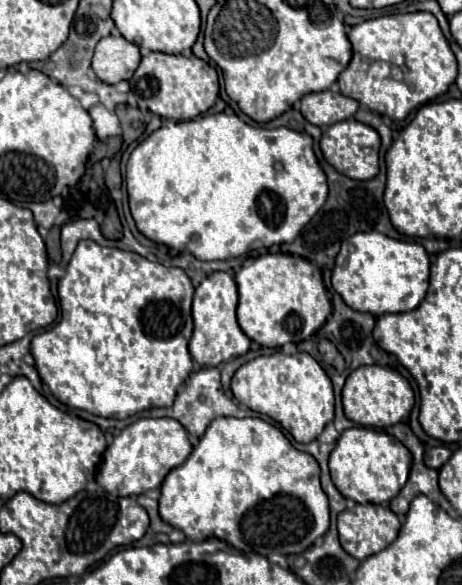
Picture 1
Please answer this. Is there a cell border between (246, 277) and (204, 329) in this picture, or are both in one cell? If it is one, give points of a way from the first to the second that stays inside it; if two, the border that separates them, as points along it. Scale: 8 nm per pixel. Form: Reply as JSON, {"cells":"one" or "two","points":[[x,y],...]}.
{"cells":"two","points":[[233,276],[237,285],[238,294],[238,304],[236,311],[237,322],[239,323],[241,330],[252,341]]}

